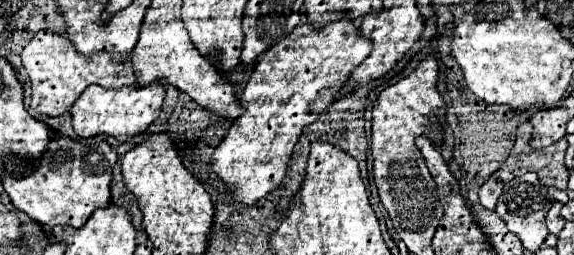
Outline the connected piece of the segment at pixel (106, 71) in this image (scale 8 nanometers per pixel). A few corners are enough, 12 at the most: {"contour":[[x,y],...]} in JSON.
{"contour":[[40,30],[22,50],[32,110],[64,114],[90,84],[134,86],[130,54],[78,54]]}

